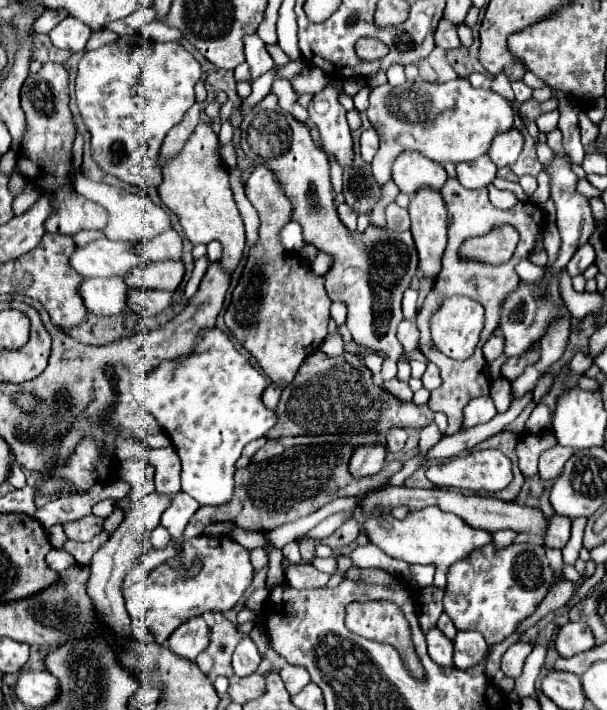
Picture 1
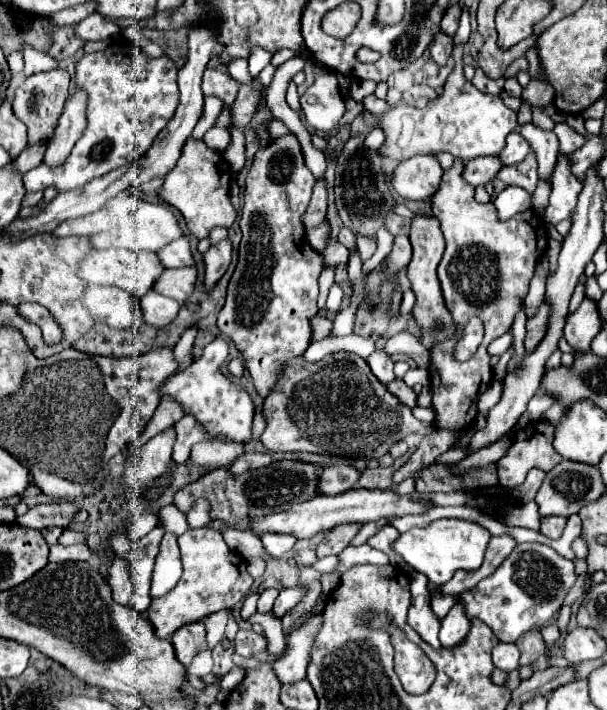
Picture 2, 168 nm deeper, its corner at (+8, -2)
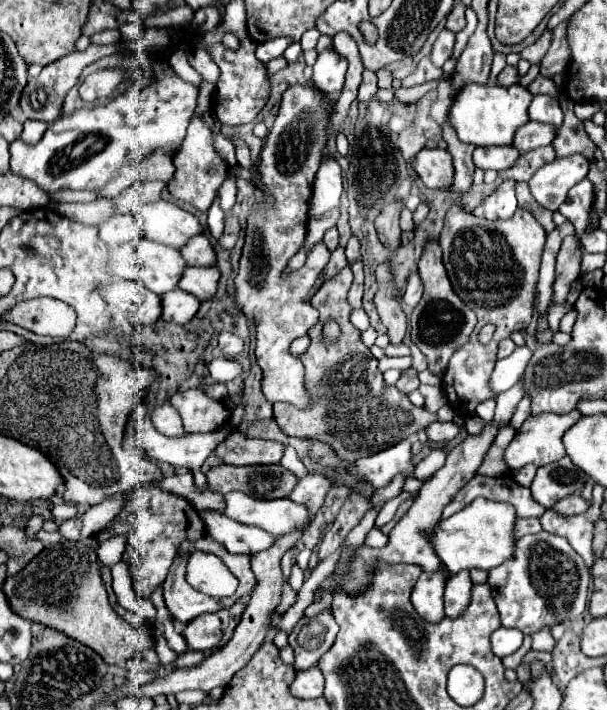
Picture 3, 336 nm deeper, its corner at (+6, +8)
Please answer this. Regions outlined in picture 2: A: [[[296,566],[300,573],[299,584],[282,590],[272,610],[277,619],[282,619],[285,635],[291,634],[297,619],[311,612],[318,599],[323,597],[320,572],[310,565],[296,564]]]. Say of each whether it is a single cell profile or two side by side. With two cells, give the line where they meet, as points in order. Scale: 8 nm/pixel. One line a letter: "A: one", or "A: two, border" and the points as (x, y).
A: two, border (299, 585), (305, 591), (302, 599), (281, 618)

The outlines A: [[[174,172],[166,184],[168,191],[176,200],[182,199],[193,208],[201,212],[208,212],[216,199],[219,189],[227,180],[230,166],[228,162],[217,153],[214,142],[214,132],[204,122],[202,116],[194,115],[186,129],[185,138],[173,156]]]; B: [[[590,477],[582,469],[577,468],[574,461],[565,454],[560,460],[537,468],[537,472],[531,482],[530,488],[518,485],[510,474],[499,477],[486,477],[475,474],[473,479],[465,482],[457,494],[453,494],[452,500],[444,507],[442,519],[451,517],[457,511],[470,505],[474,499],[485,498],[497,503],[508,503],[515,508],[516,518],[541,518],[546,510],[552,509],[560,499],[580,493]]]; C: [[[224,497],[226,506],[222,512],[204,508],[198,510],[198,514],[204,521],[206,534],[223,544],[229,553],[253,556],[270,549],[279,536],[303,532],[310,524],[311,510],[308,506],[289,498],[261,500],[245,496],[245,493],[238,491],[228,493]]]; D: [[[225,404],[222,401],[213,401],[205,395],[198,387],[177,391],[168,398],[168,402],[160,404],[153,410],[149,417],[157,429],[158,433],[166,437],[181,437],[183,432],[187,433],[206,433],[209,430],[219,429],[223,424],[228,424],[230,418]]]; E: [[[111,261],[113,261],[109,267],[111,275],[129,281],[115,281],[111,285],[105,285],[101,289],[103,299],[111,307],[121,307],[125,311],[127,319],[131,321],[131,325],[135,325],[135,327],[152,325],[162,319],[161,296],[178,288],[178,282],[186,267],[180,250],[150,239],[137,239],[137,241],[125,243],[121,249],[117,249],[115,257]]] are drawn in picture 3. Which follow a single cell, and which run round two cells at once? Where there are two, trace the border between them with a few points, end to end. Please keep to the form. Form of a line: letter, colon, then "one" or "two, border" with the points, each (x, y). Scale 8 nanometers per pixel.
A: one
B: two, border (530, 488), (531, 496), (546, 509)
C: two, border (221, 512), (238, 522), (263, 528), (278, 536)
D: two, border (168, 401), (179, 416), (180, 428), (183, 431)
E: two, border (129, 281), (139, 281), (160, 296)

